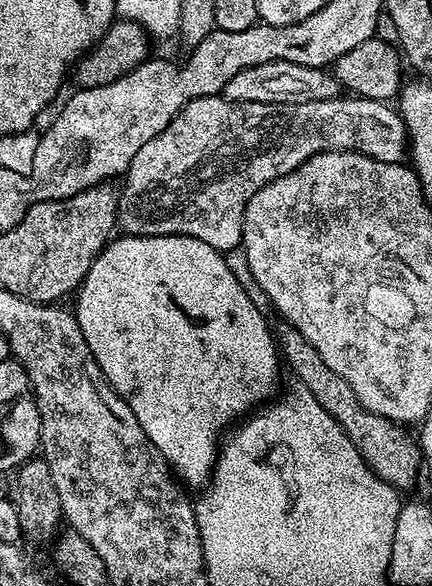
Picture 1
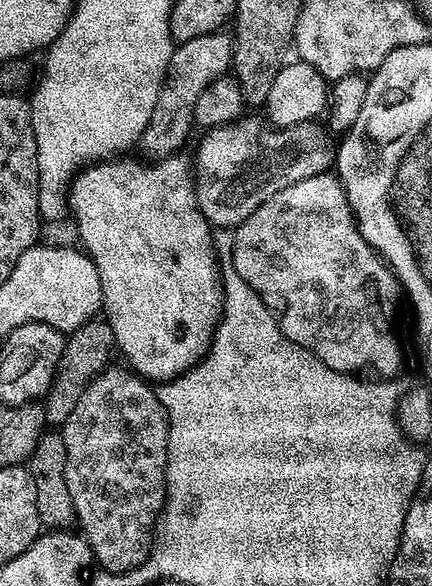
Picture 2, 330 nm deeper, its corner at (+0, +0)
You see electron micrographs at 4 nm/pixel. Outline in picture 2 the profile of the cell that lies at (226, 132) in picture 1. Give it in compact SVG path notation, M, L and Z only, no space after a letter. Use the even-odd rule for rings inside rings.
M241 118L221 128L205 131L204 141L194 155L194 179L198 206L208 223L213 228L236 228L246 218L250 218L250 214L254 214L262 202L274 198L278 190L286 190L286 186L294 186L294 182L302 182L329 171L334 164L334 144L324 137L317 126L317 123L309 122L272 132L260 132L258 121Z

